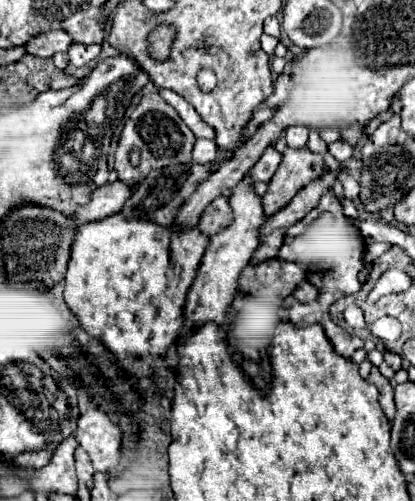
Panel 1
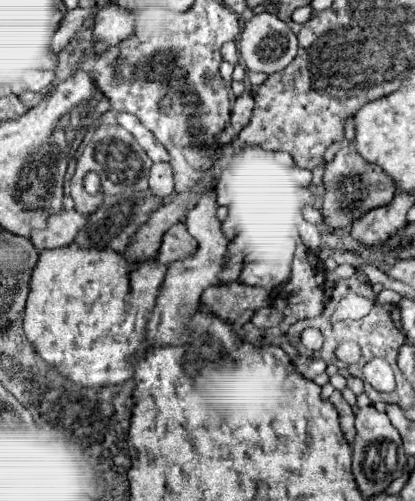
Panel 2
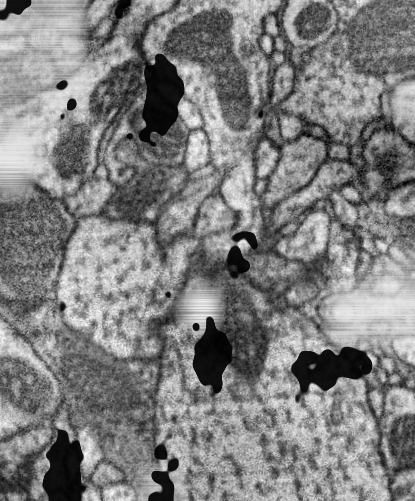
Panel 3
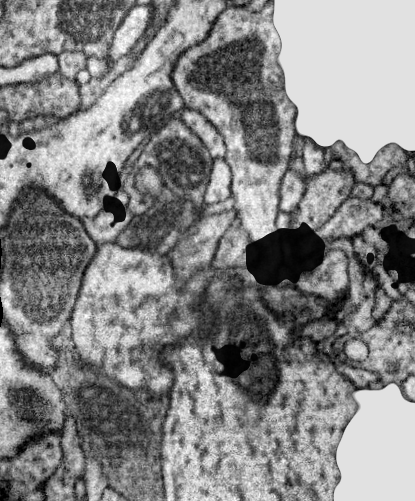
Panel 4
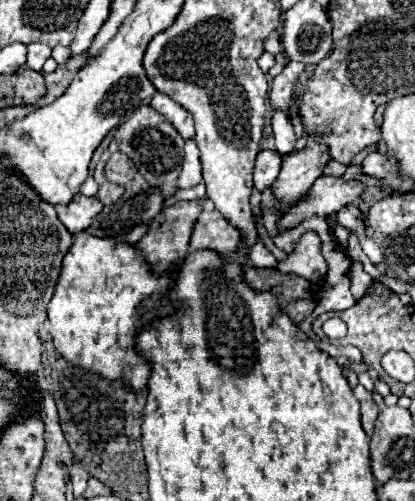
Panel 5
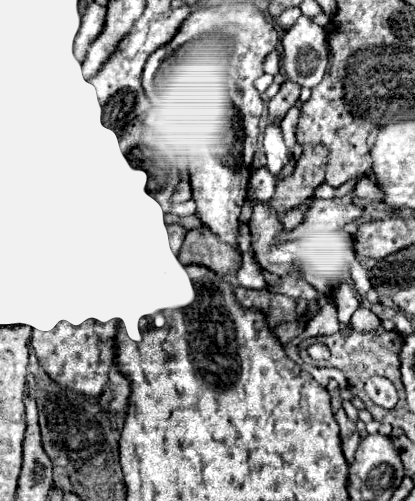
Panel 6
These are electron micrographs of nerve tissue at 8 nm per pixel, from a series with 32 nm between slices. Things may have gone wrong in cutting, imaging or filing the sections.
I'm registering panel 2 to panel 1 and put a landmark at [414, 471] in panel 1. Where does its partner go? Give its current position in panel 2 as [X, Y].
[375, 496]

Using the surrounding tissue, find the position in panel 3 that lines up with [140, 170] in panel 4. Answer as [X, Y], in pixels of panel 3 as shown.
[117, 142]

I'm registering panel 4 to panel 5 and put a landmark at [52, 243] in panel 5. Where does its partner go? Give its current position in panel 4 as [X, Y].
[77, 252]

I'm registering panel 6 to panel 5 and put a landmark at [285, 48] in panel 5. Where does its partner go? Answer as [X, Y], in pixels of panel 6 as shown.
[281, 70]

